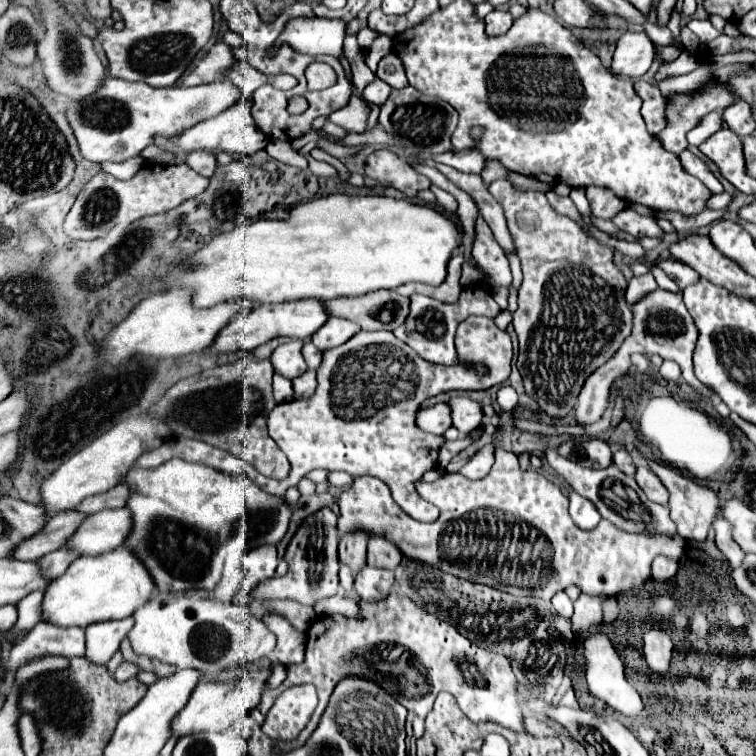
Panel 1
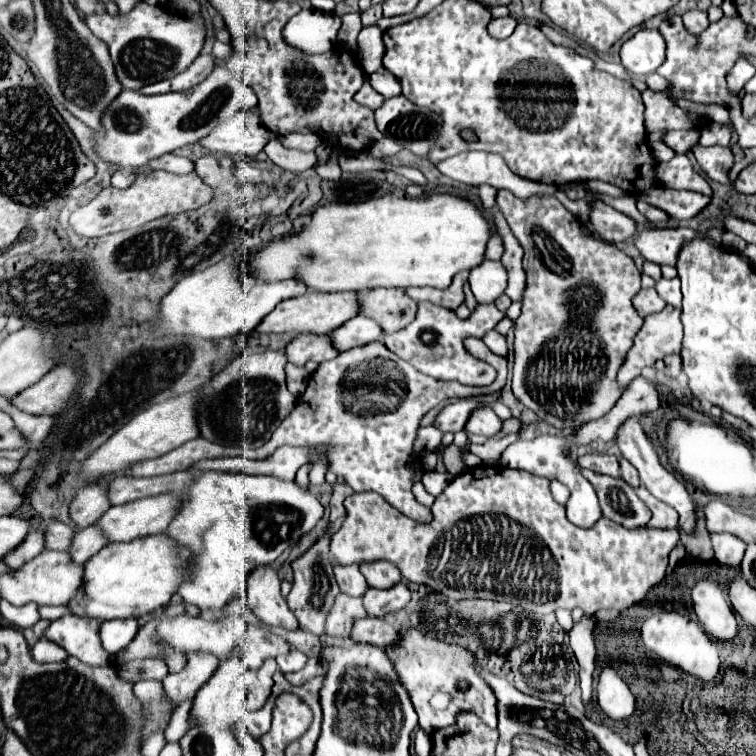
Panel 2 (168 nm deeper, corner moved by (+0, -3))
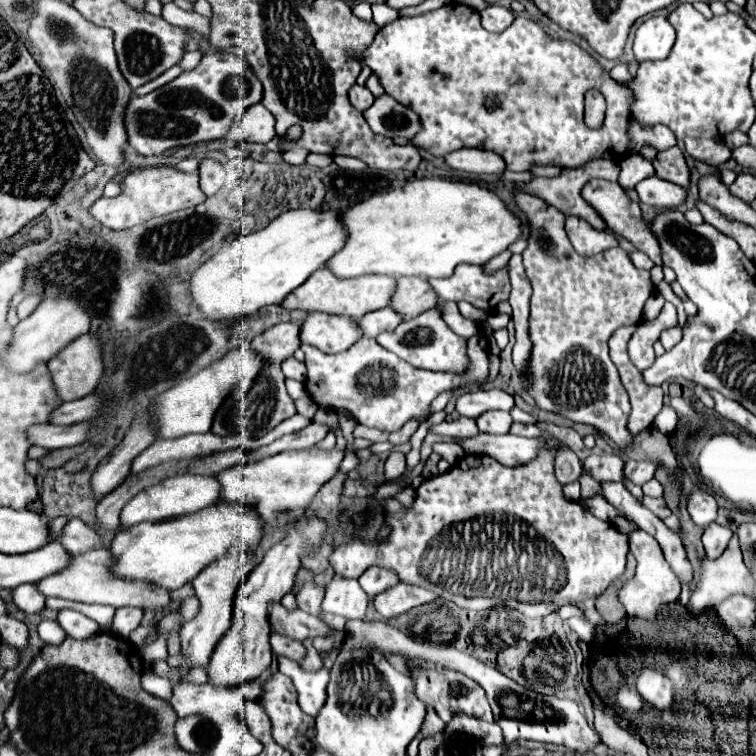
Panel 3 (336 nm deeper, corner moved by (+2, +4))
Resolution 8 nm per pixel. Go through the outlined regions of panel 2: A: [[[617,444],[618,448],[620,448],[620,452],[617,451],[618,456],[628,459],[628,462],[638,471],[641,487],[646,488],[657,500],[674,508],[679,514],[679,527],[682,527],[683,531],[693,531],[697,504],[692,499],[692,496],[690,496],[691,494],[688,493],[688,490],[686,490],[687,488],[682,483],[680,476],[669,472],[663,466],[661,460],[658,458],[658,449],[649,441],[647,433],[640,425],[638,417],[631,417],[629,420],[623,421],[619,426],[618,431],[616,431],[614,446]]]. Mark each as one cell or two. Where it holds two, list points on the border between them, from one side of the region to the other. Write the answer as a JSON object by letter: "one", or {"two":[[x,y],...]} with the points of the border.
{"A":"one"}

